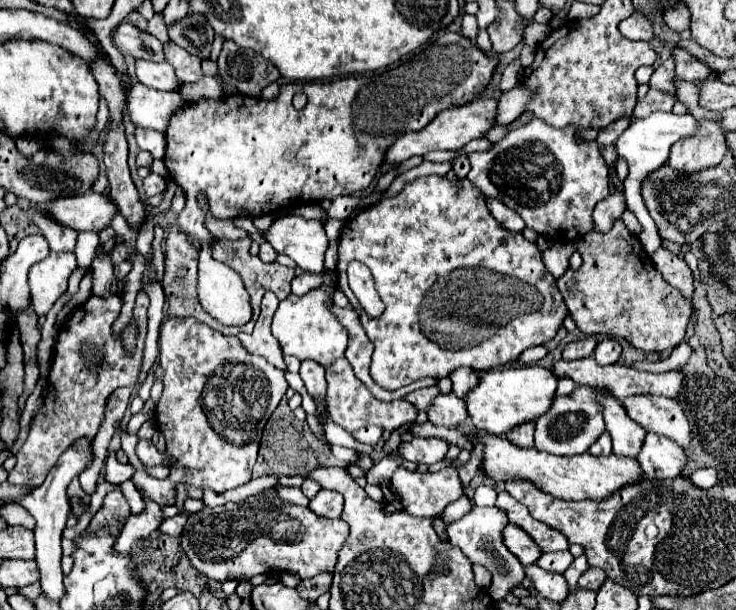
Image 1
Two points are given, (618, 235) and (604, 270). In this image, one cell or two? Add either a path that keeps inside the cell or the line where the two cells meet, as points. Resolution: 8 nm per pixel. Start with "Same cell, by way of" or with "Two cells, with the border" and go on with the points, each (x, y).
Same cell, by way of (614, 270)

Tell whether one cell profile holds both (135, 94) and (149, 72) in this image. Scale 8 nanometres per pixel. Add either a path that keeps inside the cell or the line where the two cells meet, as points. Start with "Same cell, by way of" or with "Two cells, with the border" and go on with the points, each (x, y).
Two cells, with the border (139, 82), (146, 85), (146, 87), (152, 89), (159, 89), (160, 91), (172, 92), (180, 90)

